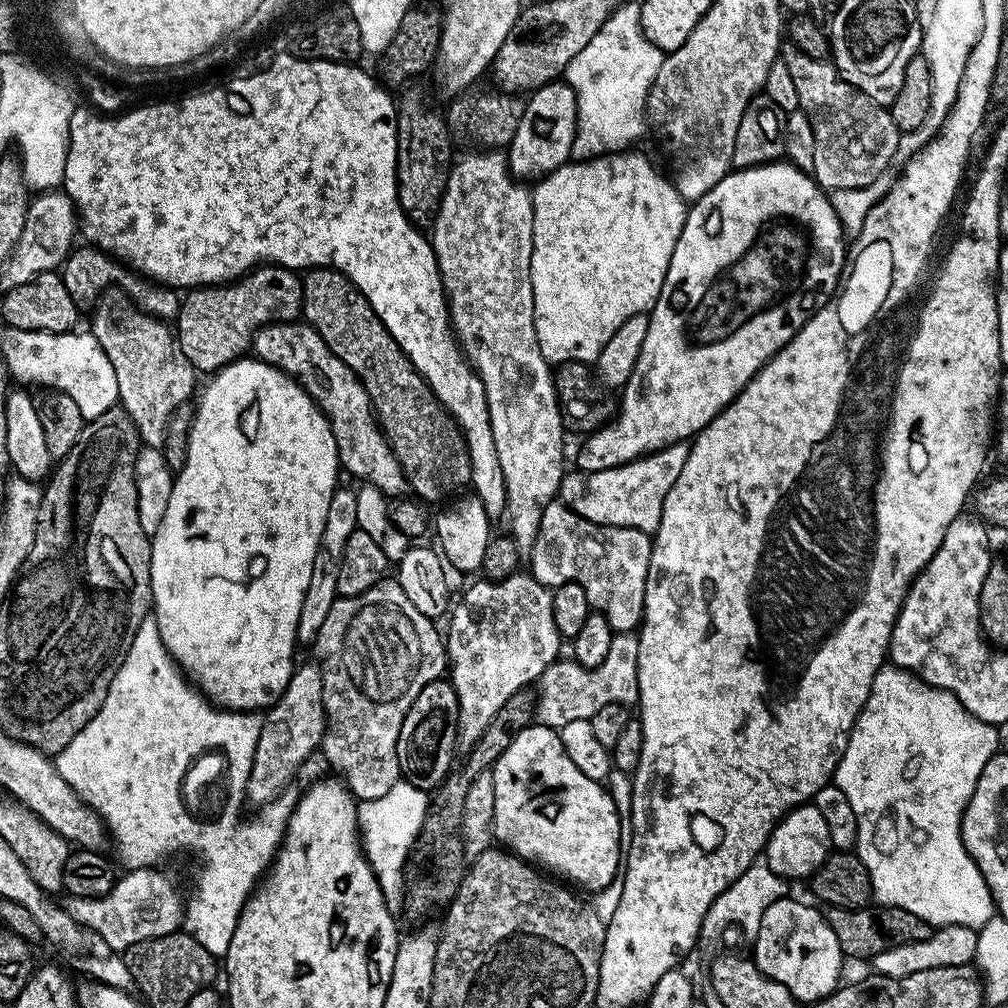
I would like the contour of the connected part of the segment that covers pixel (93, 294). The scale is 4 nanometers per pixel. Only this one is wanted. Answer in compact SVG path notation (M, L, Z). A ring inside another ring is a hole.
M77 247L69 252L58 272L67 292L70 293L70 298L74 298L77 309L84 310L84 307L87 309L89 306L95 305L96 299L107 288L120 288L127 292L132 303L146 314L165 322L175 321L176 315L180 312L182 299L181 293L177 289L169 288L167 284L149 280L137 274L123 260L117 260L116 257L108 255L103 248L83 247Z

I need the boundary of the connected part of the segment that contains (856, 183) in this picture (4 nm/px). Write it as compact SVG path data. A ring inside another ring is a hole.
M788 42L783 45L782 59L790 70L791 81L798 90L800 109L810 118L810 126L814 126L814 170L811 175L817 184L825 190L837 188L865 188L875 182L879 176L889 171L892 160L897 159L896 151L901 138L901 130L894 122L891 111L883 104L876 104L866 94L862 94L853 84L848 84L840 77L835 63L828 60L811 60L795 44Z

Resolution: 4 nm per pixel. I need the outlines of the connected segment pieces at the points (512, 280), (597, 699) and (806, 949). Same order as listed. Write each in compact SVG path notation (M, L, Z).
M468 150L464 157L457 159L452 165L452 172L448 175L448 181L444 187L444 196L440 199L440 208L436 211L434 217L434 223L431 225L432 232L430 231L430 239L432 241L432 248L436 252L436 261L438 262L438 270L442 274L442 282L444 283L444 293L448 295L448 315L450 317L450 323L453 333L457 340L460 342L460 347L464 349L464 354L468 358L469 364L472 365L477 376L484 384L486 390L486 402L488 403L488 409L490 410L490 430L494 430L494 450L498 450L498 462L502 462L502 474L504 475L504 483L506 484L506 500L503 507L506 509L506 516L508 514L508 528L510 537L517 544L518 554L521 558L528 558L532 555L532 547L534 542L538 538L538 526L542 526L542 510L550 503L553 503L557 499L560 483L564 477L566 471L566 465L564 465L564 436L566 437L566 429L564 426L564 416L560 413L560 403L556 397L556 381L554 379L553 369L550 367L547 360L542 358L542 350L538 346L538 338L536 337L536 331L534 330L534 290L530 286L530 254L532 253L532 235L534 234L534 206L532 205L532 193L526 187L523 188L521 181L517 177L513 176L508 170L508 158L503 151L500 150Z
M617 632L610 642L610 650L606 653L606 659L602 666L583 668L571 658L558 658L540 675L538 687L534 692L534 716L539 723L548 728L559 730L566 726L566 722L578 722L579 720L590 720L602 706L611 704L623 704L632 706L640 699L638 694L638 644L640 637L636 632Z
M792 899L774 902L774 906L768 907L766 914L762 914L762 922L754 938L754 959L762 974L786 986L798 1002L821 1000L841 987L840 971L844 968L846 957L823 911Z

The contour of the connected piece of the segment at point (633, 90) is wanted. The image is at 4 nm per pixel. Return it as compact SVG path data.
M621 3L612 13L608 21L602 25L594 38L568 64L563 79L576 94L576 133L572 143L571 159L593 160L596 156L609 156L612 152L623 152L631 149L632 144L648 124L648 95L654 78L658 78L658 70L662 66L665 53L654 46L644 36L640 25L639 3Z

